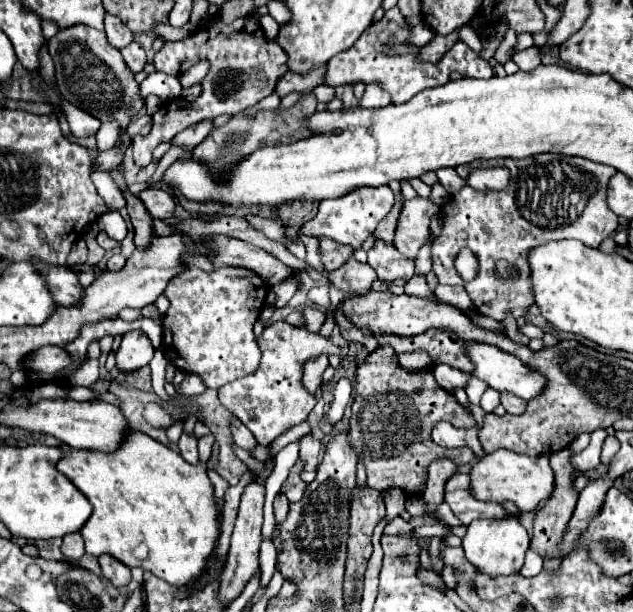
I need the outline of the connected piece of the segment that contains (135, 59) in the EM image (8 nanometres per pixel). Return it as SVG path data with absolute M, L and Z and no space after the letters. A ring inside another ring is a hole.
M133 41L133 43L127 45L127 47L123 47L123 49L121 49L121 55L123 55L129 71L133 71L133 73L139 73L139 71L143 69L145 61L147 61L145 51L143 51L143 47L141 47L137 41Z

